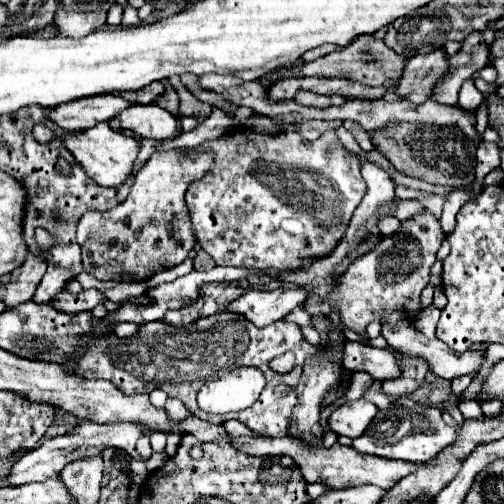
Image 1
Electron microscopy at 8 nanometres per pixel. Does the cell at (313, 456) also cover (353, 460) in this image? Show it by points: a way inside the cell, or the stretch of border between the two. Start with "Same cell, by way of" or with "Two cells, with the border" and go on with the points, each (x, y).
Same cell, by way of (332, 461)

